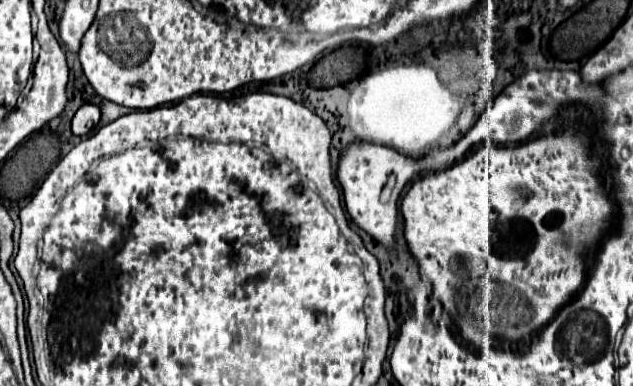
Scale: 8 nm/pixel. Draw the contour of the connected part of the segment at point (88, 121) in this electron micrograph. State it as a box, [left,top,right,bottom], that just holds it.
[71,103,101,135]

